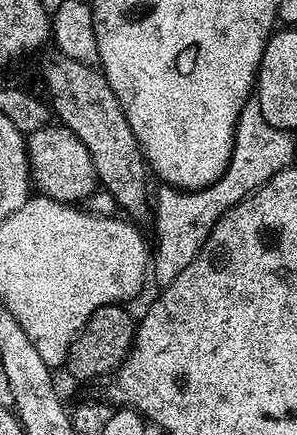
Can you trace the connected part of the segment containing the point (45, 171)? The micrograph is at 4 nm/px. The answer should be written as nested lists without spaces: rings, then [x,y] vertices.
[[[48,125],[28,134],[26,140],[31,182],[38,194],[58,203],[79,205],[82,204],[82,199],[87,199],[94,193],[97,180],[93,157],[89,157],[89,149],[85,149],[85,145],[68,127]]]

